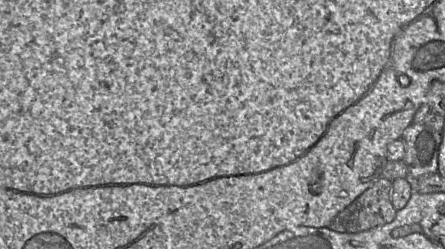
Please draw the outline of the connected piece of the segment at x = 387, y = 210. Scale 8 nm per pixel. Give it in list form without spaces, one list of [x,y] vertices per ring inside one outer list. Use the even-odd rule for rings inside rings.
[[[378,179],[327,226],[340,233],[359,233],[394,220],[397,210],[391,202],[392,182]]]

